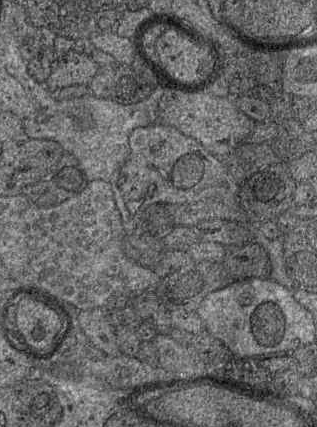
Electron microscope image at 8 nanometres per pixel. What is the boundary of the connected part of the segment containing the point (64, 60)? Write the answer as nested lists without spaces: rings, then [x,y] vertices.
[[[71,49],[56,59],[54,68],[44,84],[51,92],[71,85],[88,85],[98,69],[99,64],[90,55]]]

